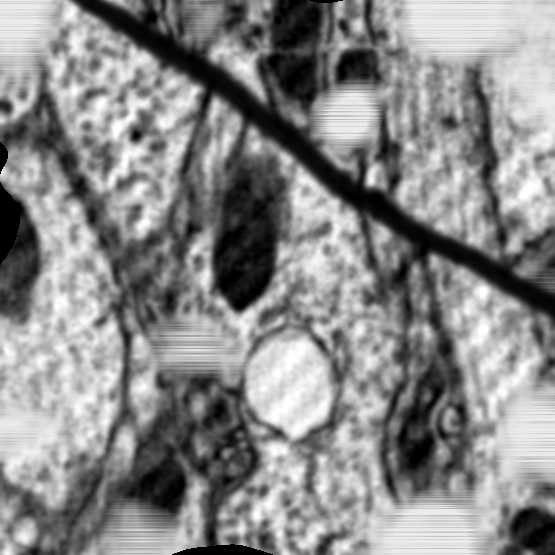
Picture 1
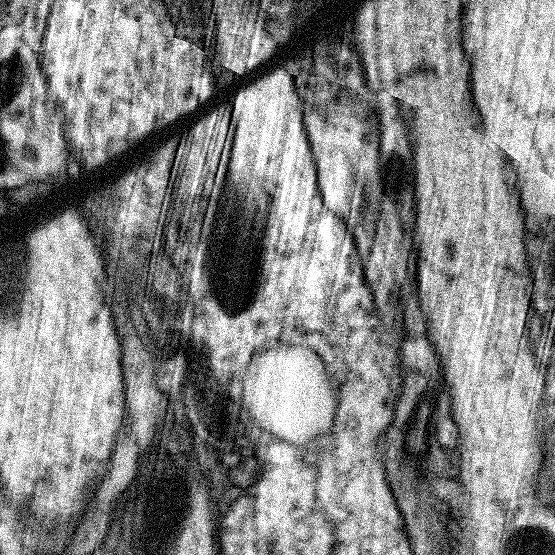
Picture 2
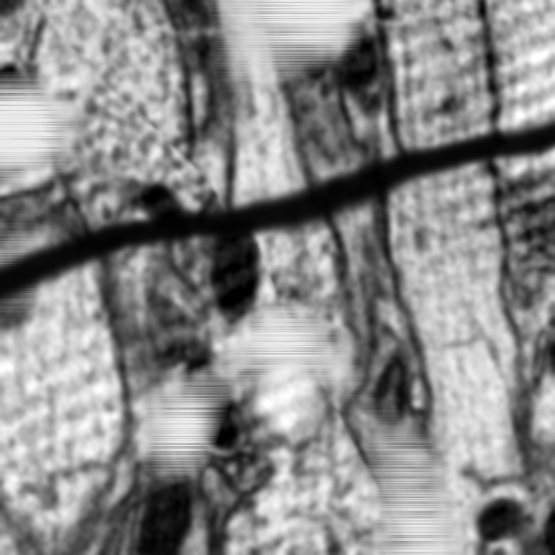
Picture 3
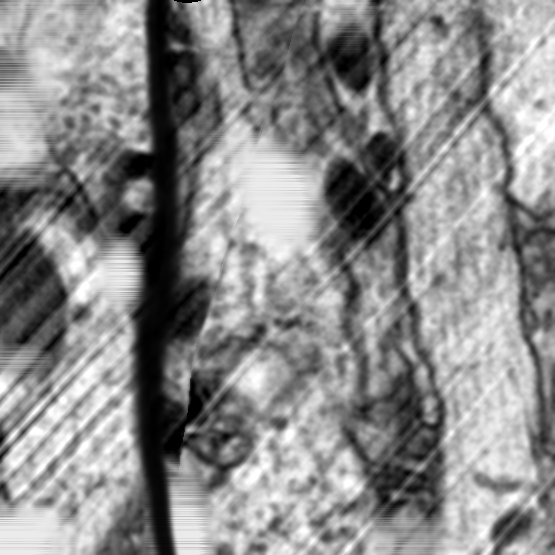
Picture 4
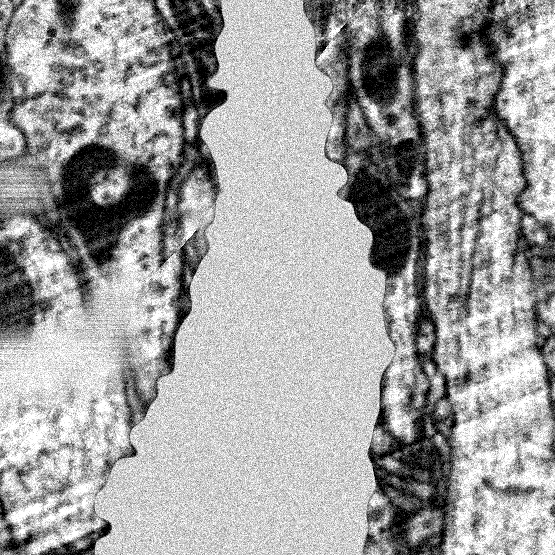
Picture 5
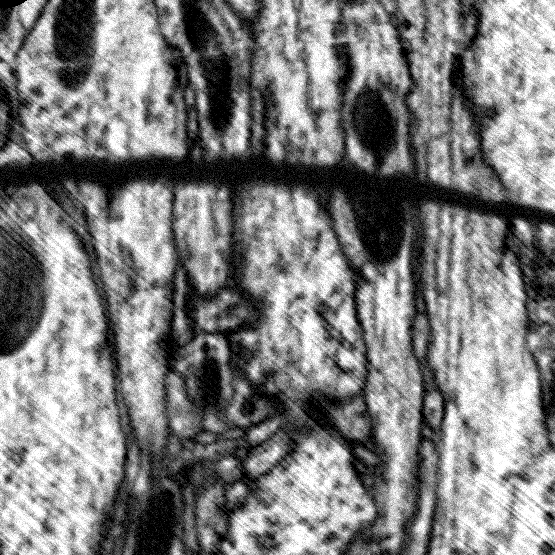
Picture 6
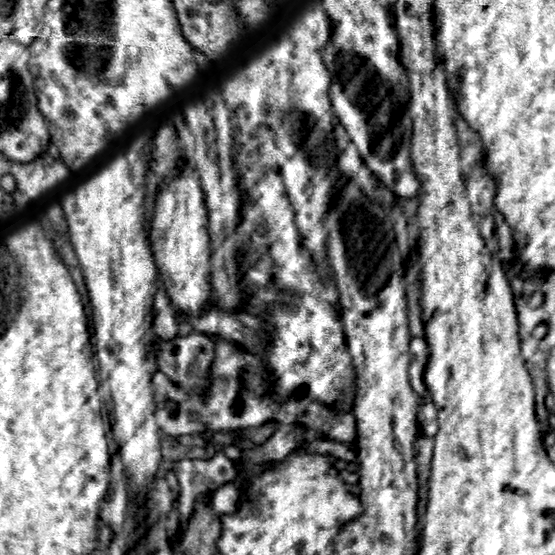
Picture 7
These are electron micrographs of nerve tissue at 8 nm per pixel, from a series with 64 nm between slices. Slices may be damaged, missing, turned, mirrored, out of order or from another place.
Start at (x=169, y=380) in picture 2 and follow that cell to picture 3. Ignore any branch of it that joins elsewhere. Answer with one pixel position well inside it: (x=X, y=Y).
(x=173, y=383)

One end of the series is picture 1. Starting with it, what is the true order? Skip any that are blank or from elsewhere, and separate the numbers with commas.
1, 2, 3, 4, 5, 6, 7

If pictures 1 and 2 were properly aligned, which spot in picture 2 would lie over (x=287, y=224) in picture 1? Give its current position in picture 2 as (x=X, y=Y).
(x=278, y=238)

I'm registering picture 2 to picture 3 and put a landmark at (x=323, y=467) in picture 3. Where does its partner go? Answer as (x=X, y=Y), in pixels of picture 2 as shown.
(x=325, y=462)

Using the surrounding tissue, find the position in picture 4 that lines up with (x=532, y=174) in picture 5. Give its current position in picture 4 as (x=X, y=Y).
(x=516, y=165)

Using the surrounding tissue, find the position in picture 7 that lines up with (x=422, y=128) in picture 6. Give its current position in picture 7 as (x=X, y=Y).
(x=406, y=80)

